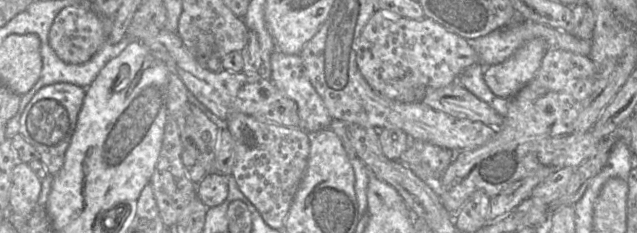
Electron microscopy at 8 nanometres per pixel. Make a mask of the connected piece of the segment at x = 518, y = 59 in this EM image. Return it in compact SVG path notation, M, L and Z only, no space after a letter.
M542 38L527 41L506 61L486 67L486 84L497 96L512 98L534 78L548 48Z

